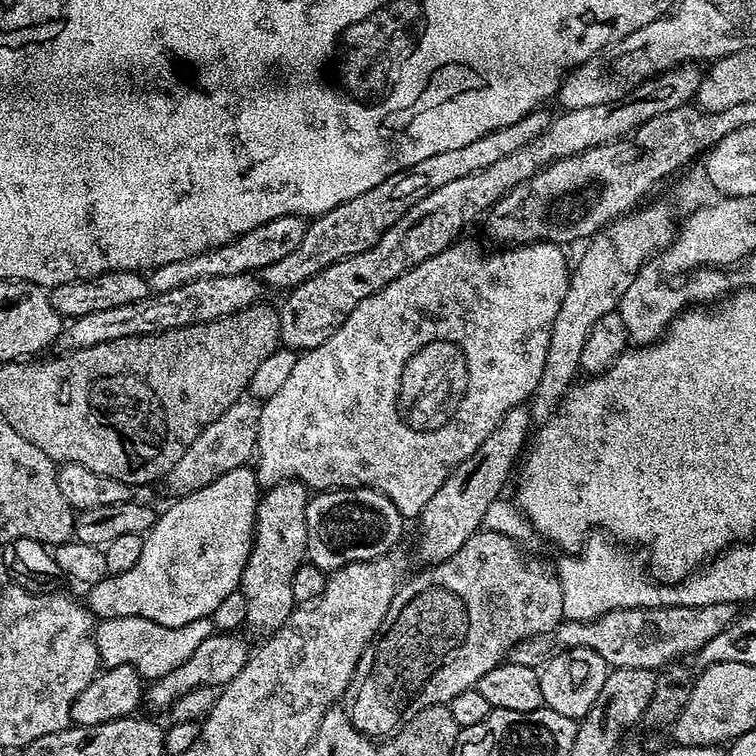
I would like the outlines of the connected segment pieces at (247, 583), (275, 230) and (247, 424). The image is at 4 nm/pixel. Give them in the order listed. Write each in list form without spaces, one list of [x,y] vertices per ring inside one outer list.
[[[283,480],[281,484],[267,489],[256,507],[256,533],[238,589],[246,598],[247,627],[256,632],[271,634],[278,631],[290,618],[293,608],[297,607],[290,582],[294,582],[294,570],[305,563],[308,554],[306,510],[309,499],[309,489],[299,480]]]
[[[302,216],[274,218],[228,244],[211,248],[210,251],[197,256],[182,258],[178,262],[166,262],[166,266],[151,269],[146,276],[148,287],[153,293],[159,294],[203,276],[246,276],[259,273],[261,268],[270,266],[281,258],[286,258],[286,254],[292,253],[298,242],[302,242],[308,226],[309,221]]]
[[[241,398],[235,400],[222,415],[210,426],[194,438],[194,442],[174,462],[166,477],[166,485],[173,493],[173,497],[188,496],[194,490],[202,490],[210,486],[218,478],[225,476],[230,470],[243,468],[253,459],[256,450],[256,439],[258,438],[258,418],[260,417],[260,404],[252,398]]]

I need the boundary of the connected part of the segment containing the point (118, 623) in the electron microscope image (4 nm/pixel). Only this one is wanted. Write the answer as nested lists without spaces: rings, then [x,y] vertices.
[[[110,618],[100,620],[95,625],[94,635],[100,662],[104,668],[113,668],[129,664],[140,671],[145,681],[157,680],[162,674],[174,670],[174,666],[182,666],[206,638],[213,635],[214,625],[209,618],[198,618],[186,626],[162,626],[158,622],[150,622],[146,618]]]

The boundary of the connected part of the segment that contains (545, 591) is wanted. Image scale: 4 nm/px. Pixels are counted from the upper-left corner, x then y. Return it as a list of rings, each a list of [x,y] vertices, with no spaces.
[[[478,531],[462,550],[450,554],[441,564],[425,567],[409,584],[407,581],[397,588],[390,610],[386,610],[386,618],[376,631],[376,637],[361,654],[352,683],[342,700],[347,719],[363,736],[387,738],[410,722],[414,714],[426,710],[426,706],[447,704],[462,694],[462,690],[476,687],[487,671],[505,663],[516,645],[551,633],[564,620],[559,579],[549,569],[548,573],[544,568],[537,572],[527,568],[516,543],[510,536]]]

